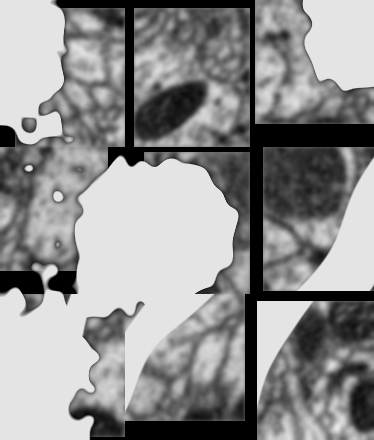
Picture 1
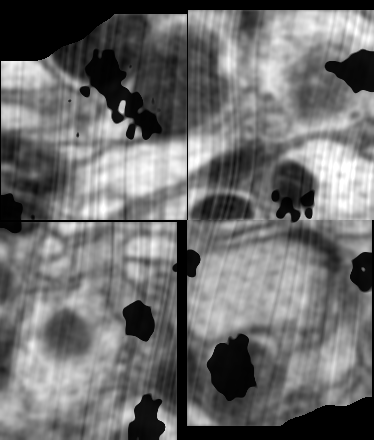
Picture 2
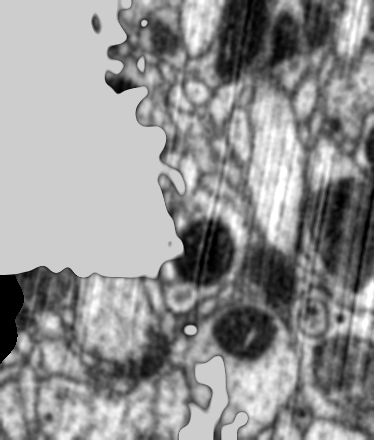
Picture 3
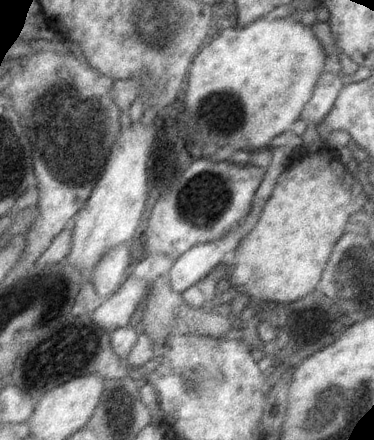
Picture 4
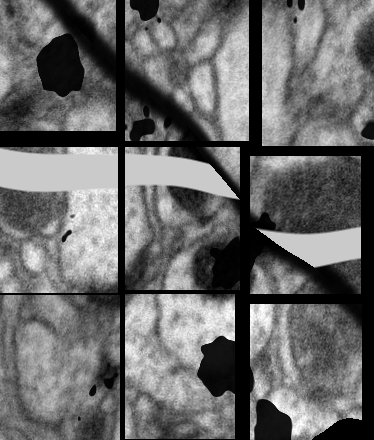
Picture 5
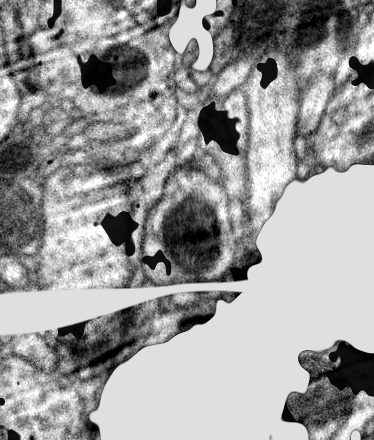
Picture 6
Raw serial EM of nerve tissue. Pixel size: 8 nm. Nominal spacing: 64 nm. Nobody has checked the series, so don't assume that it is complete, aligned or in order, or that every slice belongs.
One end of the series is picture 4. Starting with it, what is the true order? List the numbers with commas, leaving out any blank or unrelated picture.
4, 2, 3, 6, 5, 1

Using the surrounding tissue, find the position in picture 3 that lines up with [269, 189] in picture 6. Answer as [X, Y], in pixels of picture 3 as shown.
[274, 179]

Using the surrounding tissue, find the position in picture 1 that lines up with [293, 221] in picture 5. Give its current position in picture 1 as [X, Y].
[322, 178]

